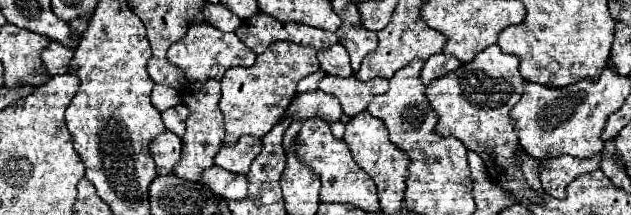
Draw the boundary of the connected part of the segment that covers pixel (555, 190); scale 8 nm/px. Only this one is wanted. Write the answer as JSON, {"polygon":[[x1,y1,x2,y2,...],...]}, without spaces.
{"polygon":[[600,153,590,159,578,159,570,155,560,155,554,159,542,159,540,161,540,183,548,195,564,199,566,187,572,179,576,179,582,173,592,173,600,167]]}

